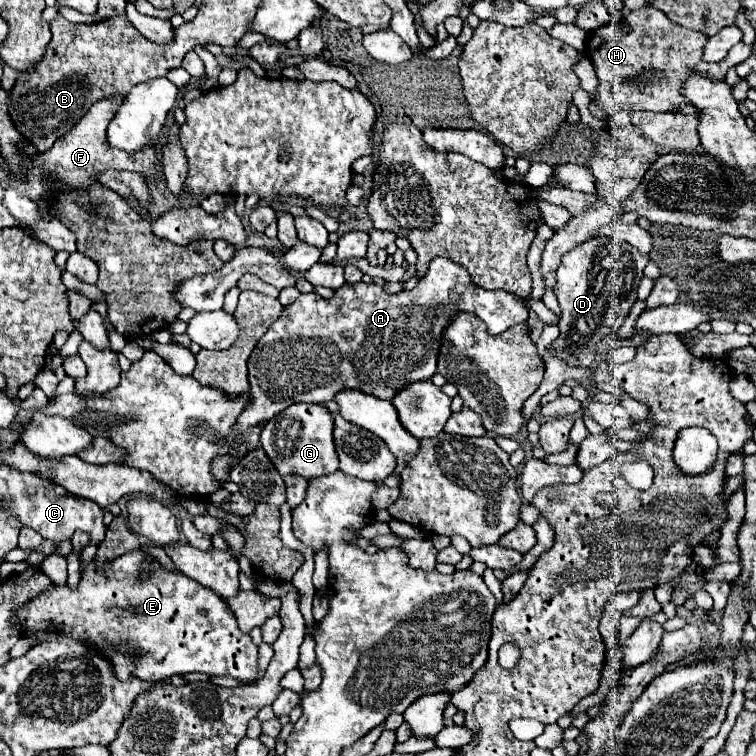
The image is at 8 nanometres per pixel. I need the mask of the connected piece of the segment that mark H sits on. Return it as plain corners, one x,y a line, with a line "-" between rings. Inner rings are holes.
640,8
630,12
630,24
626,20
606,24
590,34
588,54
598,72
598,90
592,100
604,116
614,116
620,110
652,110
652,112
672,112
676,104
688,104
680,94
684,80
690,76
688,68
698,68
712,80
724,80
728,68
744,62
752,48
738,42
726,60
718,64
708,64
702,60
702,50
706,36
694,30
686,30
672,24
664,12
656,8
-
622,80
622,86
620,86

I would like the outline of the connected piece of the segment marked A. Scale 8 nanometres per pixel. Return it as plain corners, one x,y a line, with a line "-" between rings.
434,258
430,262
428,274
418,280
416,288
410,292
386,294
376,284
346,282
344,288
334,290
332,298
320,298
314,292
300,294
282,310
280,318
270,324
268,332
258,340
250,354
248,382
252,400
240,414
240,420
232,431
240,434
250,426
265,425
278,412
296,402
322,404
326,400
334,400
334,394
344,388
354,388
374,394
382,400
392,400
392,396
406,384
426,378
430,380
436,372
440,336
456,312
474,312
480,320
486,322
490,334
502,334
504,330
528,318
528,308
520,298
508,294
506,290
484,290
474,286
468,272
446,258

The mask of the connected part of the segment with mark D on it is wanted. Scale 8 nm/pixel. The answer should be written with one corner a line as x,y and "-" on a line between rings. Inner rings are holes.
608,236
590,238
584,244
578,244
572,252
564,254
554,286
554,294
558,296
562,310
560,336
548,350
554,348
554,356
564,358
568,364
588,368
596,358
598,342
622,326
624,318
616,312
616,308
622,304
622,300
636,298
642,270
648,260
648,256
636,252
636,248
632,248
628,242
612,240

